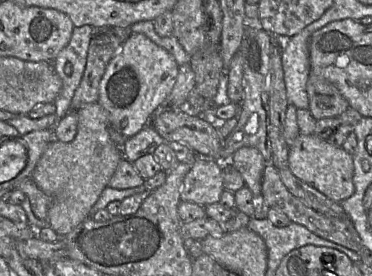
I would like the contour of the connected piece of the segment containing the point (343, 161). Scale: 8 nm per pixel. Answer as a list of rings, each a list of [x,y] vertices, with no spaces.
[[[299,135],[289,148],[288,168],[300,180],[314,187],[329,199],[341,202],[353,195],[354,164],[351,154],[315,135]]]

